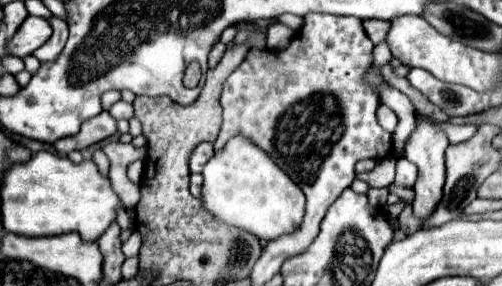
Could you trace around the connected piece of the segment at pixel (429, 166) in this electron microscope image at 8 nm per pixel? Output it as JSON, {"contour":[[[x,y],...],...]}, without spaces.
{"contour":[[[417,119],[417,129],[405,145],[405,159],[413,161],[419,169],[417,181],[413,185],[415,199],[413,199],[411,205],[413,205],[413,215],[421,221],[431,217],[431,213],[435,211],[437,203],[443,197],[443,183],[445,183],[445,157],[443,157],[443,153],[445,153],[445,149],[447,149],[447,137],[445,137],[443,129],[435,123]]]}

